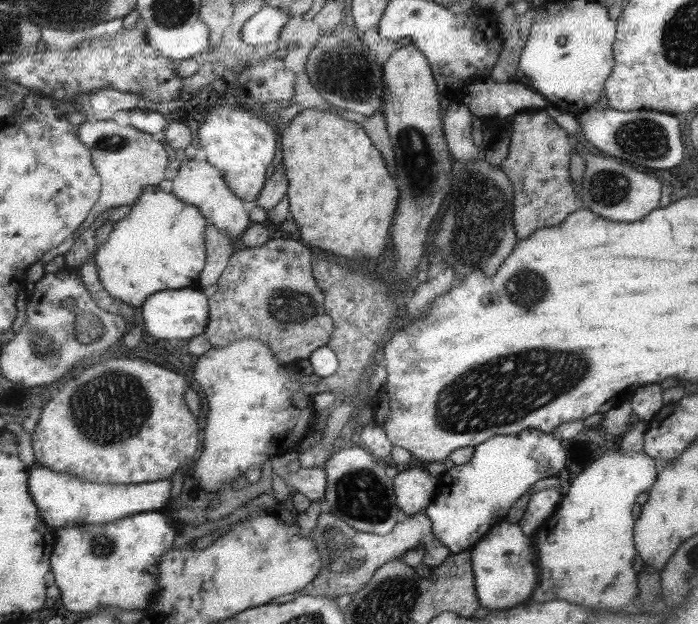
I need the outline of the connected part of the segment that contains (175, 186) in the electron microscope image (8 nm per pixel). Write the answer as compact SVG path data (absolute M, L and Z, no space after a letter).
M186 159L183 164L178 166L171 184L171 193L185 204L192 204L198 208L210 224L216 226L221 233L227 235L235 244L236 236L241 236L247 228L247 212L243 208L243 202L239 200L228 186L225 184L222 172L209 164L207 161L197 161Z

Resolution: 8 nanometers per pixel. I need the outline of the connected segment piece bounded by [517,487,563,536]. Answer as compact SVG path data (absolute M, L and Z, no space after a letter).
M551 487L537 491L528 497L526 511L517 522L522 532L523 528L525 528L525 536L531 536L533 530L537 530L539 526L543 527L544 522L556 510L562 492L563 490L557 491L557 489Z

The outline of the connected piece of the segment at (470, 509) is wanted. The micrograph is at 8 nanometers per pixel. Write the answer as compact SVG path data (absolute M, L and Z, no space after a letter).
M526 429L513 435L493 435L474 446L471 460L462 465L444 471L438 479L438 493L431 504L425 508L425 516L431 521L432 537L436 538L449 552L457 554L470 549L495 523L504 520L511 504L527 492L541 478L554 476L565 464L565 454L561 450L559 439L551 438L552 433L537 429Z

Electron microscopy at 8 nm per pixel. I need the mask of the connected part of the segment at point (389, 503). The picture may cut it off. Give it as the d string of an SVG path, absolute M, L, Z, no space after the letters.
M353 444L331 453L323 467L326 472L326 487L322 504L337 520L359 532L384 535L397 523L408 519L409 516L398 507L392 478L384 473L385 464L368 450Z

